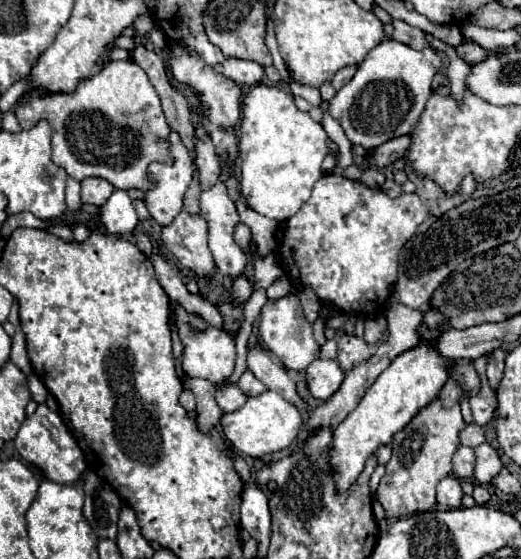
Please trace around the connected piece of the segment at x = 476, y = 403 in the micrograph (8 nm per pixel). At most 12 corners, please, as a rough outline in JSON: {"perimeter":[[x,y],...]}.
{"perimeter":[[487,385],[469,399],[477,425],[487,425],[497,411],[495,391]]}

